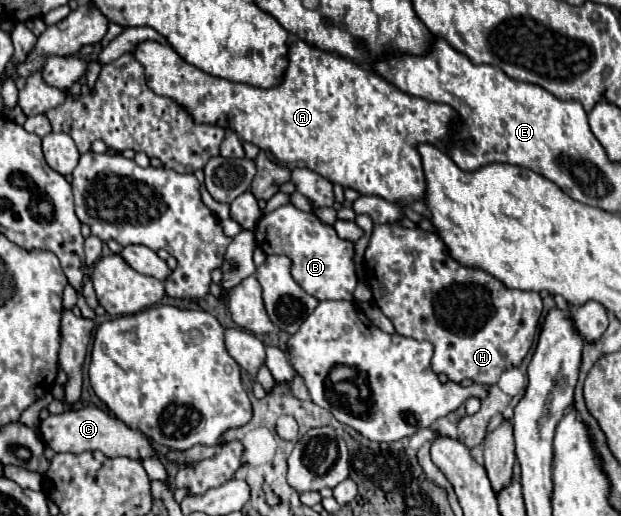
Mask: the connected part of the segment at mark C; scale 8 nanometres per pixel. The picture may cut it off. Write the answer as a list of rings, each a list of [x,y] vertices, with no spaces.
[[[84,406],[78,410],[66,410],[62,414],[48,414],[38,424],[40,438],[46,446],[50,446],[54,452],[70,452],[70,454],[82,454],[84,450],[100,450],[102,454],[116,458],[126,456],[132,460],[150,458],[156,456],[156,450],[150,446],[150,440],[138,432],[130,430],[124,422],[120,422],[116,416],[96,408],[96,406]]]

